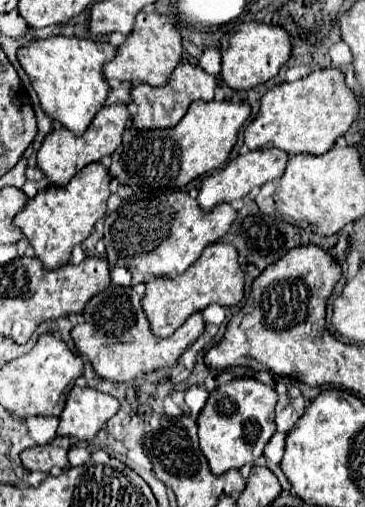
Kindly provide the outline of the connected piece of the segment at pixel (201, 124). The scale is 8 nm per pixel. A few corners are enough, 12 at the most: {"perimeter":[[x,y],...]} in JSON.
{"perimeter":[[192,102],[166,130],[126,128],[110,176],[182,188],[226,164],[244,102]]}

